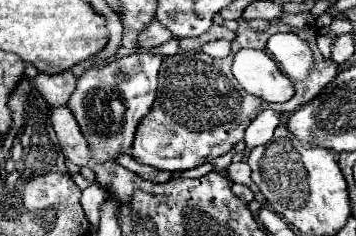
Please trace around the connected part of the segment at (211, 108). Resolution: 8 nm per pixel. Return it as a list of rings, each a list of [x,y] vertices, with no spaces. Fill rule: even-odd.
[[[245,17],[237,19],[237,37],[231,43],[231,53],[225,59],[213,59],[213,57],[203,57],[203,53],[177,53],[171,57],[165,57],[161,63],[159,71],[159,89],[157,89],[157,99],[151,107],[151,111],[141,119],[133,145],[129,147],[129,155],[149,167],[157,167],[163,171],[185,171],[199,167],[207,161],[209,155],[211,159],[222,156],[233,149],[241,139],[247,129],[247,125],[255,119],[255,115],[263,109],[277,109],[281,113],[285,111],[297,111],[301,105],[313,101],[319,91],[333,81],[333,77],[339,73],[339,67],[335,63],[329,63],[323,59],[323,55],[317,49],[317,31],[311,25],[305,25],[301,31],[293,25],[287,25],[283,21],[271,21],[269,29],[265,31],[255,31],[249,27]],[[279,31],[291,31],[301,35],[305,39],[315,55],[315,63],[311,69],[311,75],[307,81],[295,85],[295,95],[285,101],[285,103],[267,103],[259,97],[247,95],[243,87],[239,87],[237,79],[231,73],[231,63],[233,55],[243,48],[259,49],[267,51],[265,43],[273,33]]]

